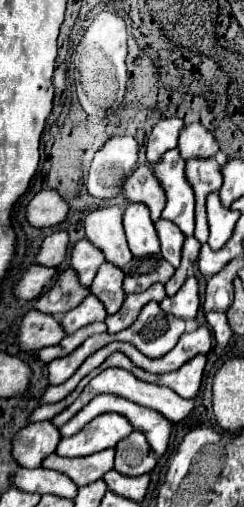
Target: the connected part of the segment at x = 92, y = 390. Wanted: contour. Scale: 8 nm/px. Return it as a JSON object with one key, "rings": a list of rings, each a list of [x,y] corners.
{"rings":[[[110,368],[110,370],[102,370],[96,378],[92,378],[92,380],[88,382],[88,386],[82,390],[82,394],[76,398],[76,402],[70,404],[66,410],[62,410],[58,416],[52,418],[52,424],[54,424],[54,426],[66,424],[66,422],[68,422],[80,408],[84,408],[94,396],[104,394],[104,392],[108,392],[108,394],[118,394],[118,396],[122,396],[122,398],[126,398],[126,400],[132,400],[132,402],[136,402],[136,404],[140,404],[140,406],[152,408],[152,410],[160,412],[164,418],[168,418],[170,422],[180,422],[180,420],[184,420],[184,418],[188,416],[188,412],[192,410],[192,406],[194,406],[192,400],[180,398],[176,392],[172,392],[172,390],[166,388],[166,386],[142,382],[142,380],[138,380],[134,374],[130,374],[128,370],[122,370],[122,368]]]}

